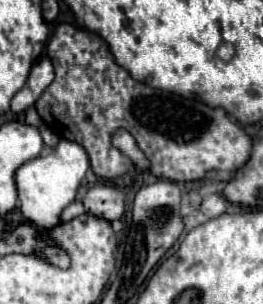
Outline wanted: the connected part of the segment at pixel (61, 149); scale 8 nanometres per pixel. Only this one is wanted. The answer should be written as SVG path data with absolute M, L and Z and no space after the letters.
M64 139L48 155L40 155L20 165L20 169L16 171L16 189L24 219L36 227L56 227L60 223L58 217L62 209L74 201L78 185L84 179L88 167L90 161L84 147Z

